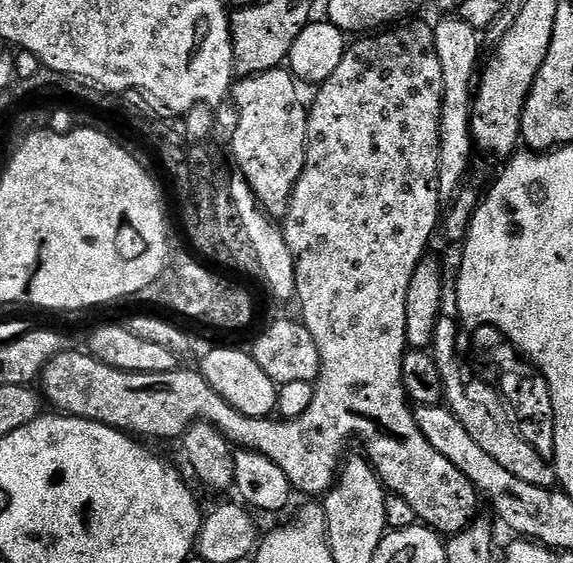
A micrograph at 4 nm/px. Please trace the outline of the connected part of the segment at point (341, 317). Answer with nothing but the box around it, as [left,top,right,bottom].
[41,25,481,536]

